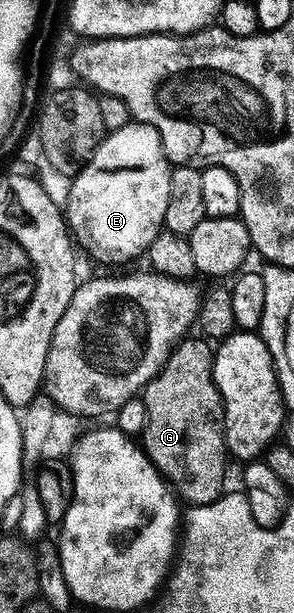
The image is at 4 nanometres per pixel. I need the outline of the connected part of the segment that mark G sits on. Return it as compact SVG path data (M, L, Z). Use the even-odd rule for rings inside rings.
M185 338L142 393L146 426L142 447L150 462L185 505L209 504L225 491L224 400L214 382L214 348L207 339Z

